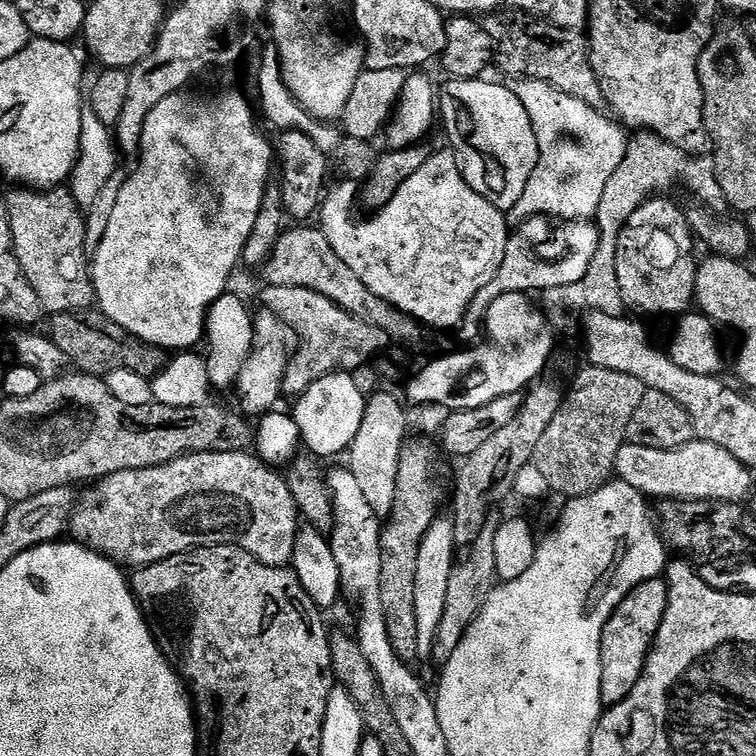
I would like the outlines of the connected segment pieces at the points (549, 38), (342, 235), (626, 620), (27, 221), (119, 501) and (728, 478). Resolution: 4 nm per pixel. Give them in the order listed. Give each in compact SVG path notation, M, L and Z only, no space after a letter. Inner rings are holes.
M515 10L485 15L482 23L486 34L490 34L495 67L500 67L505 77L546 82L570 94L570 98L586 102L586 106L597 110L605 107L602 86L598 86L594 66L590 66L587 39L579 31L559 28L549 20Z
M451 150L433 151L426 166L410 174L394 198L381 209L377 209L372 218L362 222L350 218L350 210L359 199L359 183L355 179L344 178L327 189L321 201L318 213L320 232L330 243L338 258L345 262L358 280L376 297L387 301L389 305L412 317L421 325L432 328L459 329L467 308L490 278L502 266L506 246L510 235L510 225L505 213L495 208L482 194L478 194L466 182L460 172L460 163Z
M657 578L642 582L616 608L604 628L603 658L604 674L602 676L602 694L605 705L611 706L622 702L634 690L644 672L644 664L648 661L648 653L656 641L658 630L662 626L662 618L668 605L668 585Z
M16 186L6 196L8 213L10 214L10 230L18 262L34 290L38 290L38 298L49 313L70 312L83 313L83 308L93 307L96 292L92 289L92 278L86 267L86 226L82 205L73 198L67 187L57 186L47 190L37 190L27 186Z
M251 451L246 452L190 452L187 456L179 456L176 460L170 461L162 466L153 468L139 468L138 470L126 470L113 476L106 476L95 486L89 487L85 496L79 497L76 509L72 511L70 521L70 536L73 541L87 544L100 555L116 561L121 566L147 566L157 564L159 560L165 560L171 556L177 556L183 552L191 552L193 548L208 548L212 544L233 544L250 554L254 554L263 564L269 564L275 568L287 565L292 559L295 536L302 525L300 509L296 506L294 494L288 489L288 481L283 475L280 476L260 456Z
M693 438L688 444L674 450L658 450L637 444L623 443L618 450L615 475L625 480L645 498L662 500L718 500L726 504L740 504L752 492L753 469L747 468L734 454L726 454L722 446L714 446L705 440Z

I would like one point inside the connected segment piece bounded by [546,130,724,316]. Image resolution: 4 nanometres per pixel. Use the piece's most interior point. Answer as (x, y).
(651, 166)

